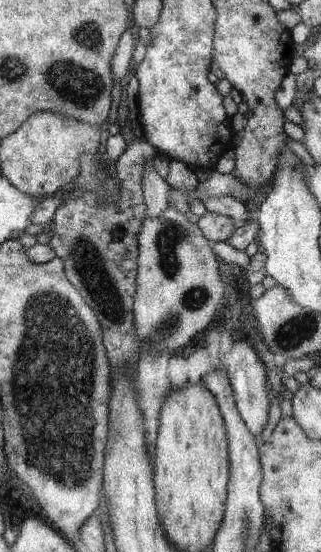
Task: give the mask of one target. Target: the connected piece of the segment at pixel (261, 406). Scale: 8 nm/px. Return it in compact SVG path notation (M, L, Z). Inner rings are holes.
M238 341L233 342L231 352L226 355L225 370L230 378L237 410L245 421L249 432L255 440L259 441L261 432L265 430L267 420L269 420L269 404L271 401L266 388L266 366L247 342Z

